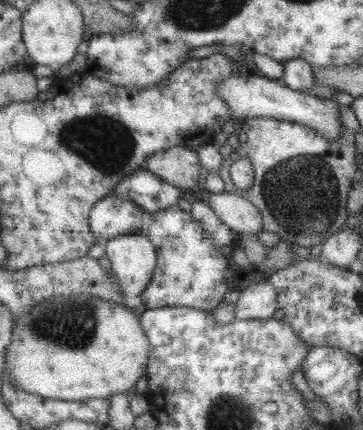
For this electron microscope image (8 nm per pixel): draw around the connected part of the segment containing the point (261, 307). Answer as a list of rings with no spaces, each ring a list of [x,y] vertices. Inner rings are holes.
[[[268,279],[243,286],[242,294],[235,303],[237,319],[267,319],[278,309],[278,291]]]

